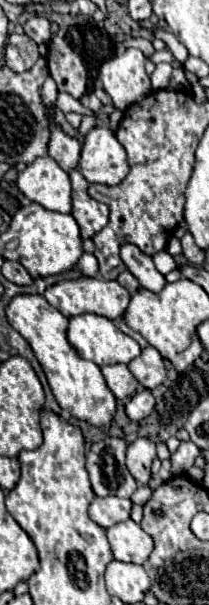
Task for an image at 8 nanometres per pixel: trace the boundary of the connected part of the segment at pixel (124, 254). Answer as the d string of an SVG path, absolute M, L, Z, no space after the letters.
M122 243L120 247L120 257L124 261L124 265L128 267L128 271L138 279L140 287L148 289L148 291L162 291L162 287L166 285L164 275L154 267L154 261L150 255L142 253L136 245L132 243Z

